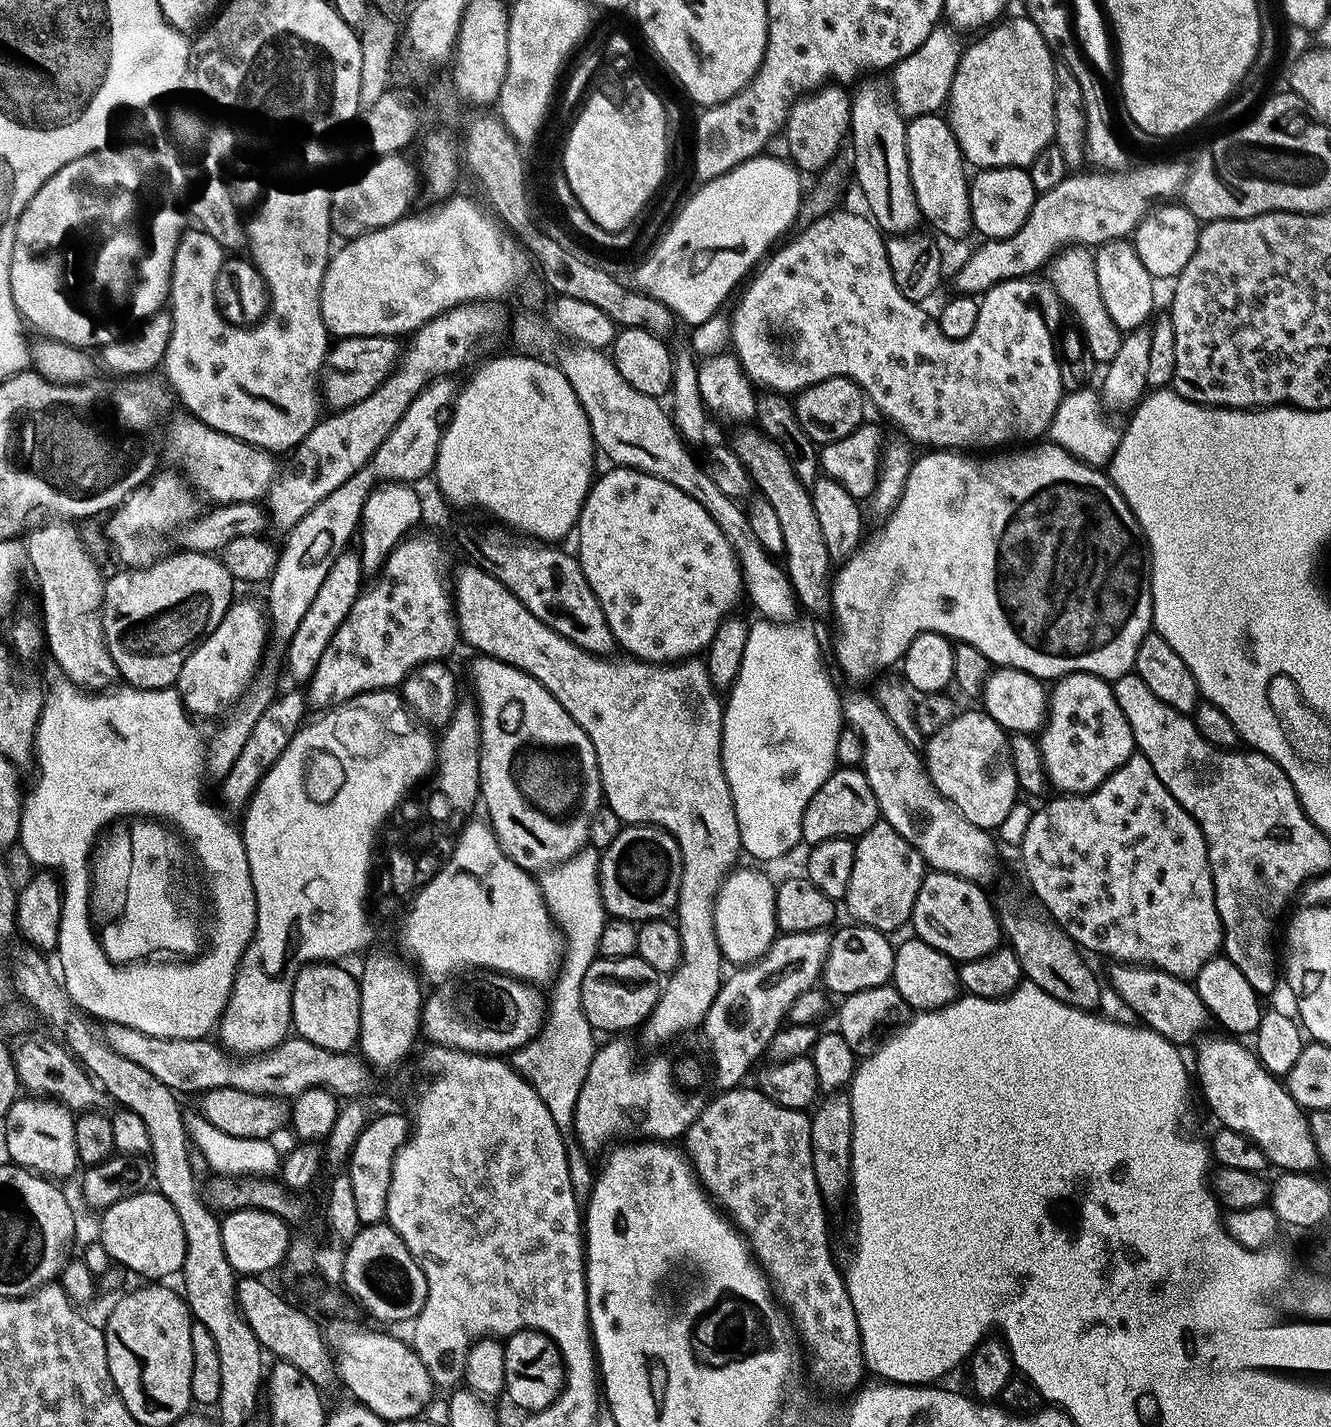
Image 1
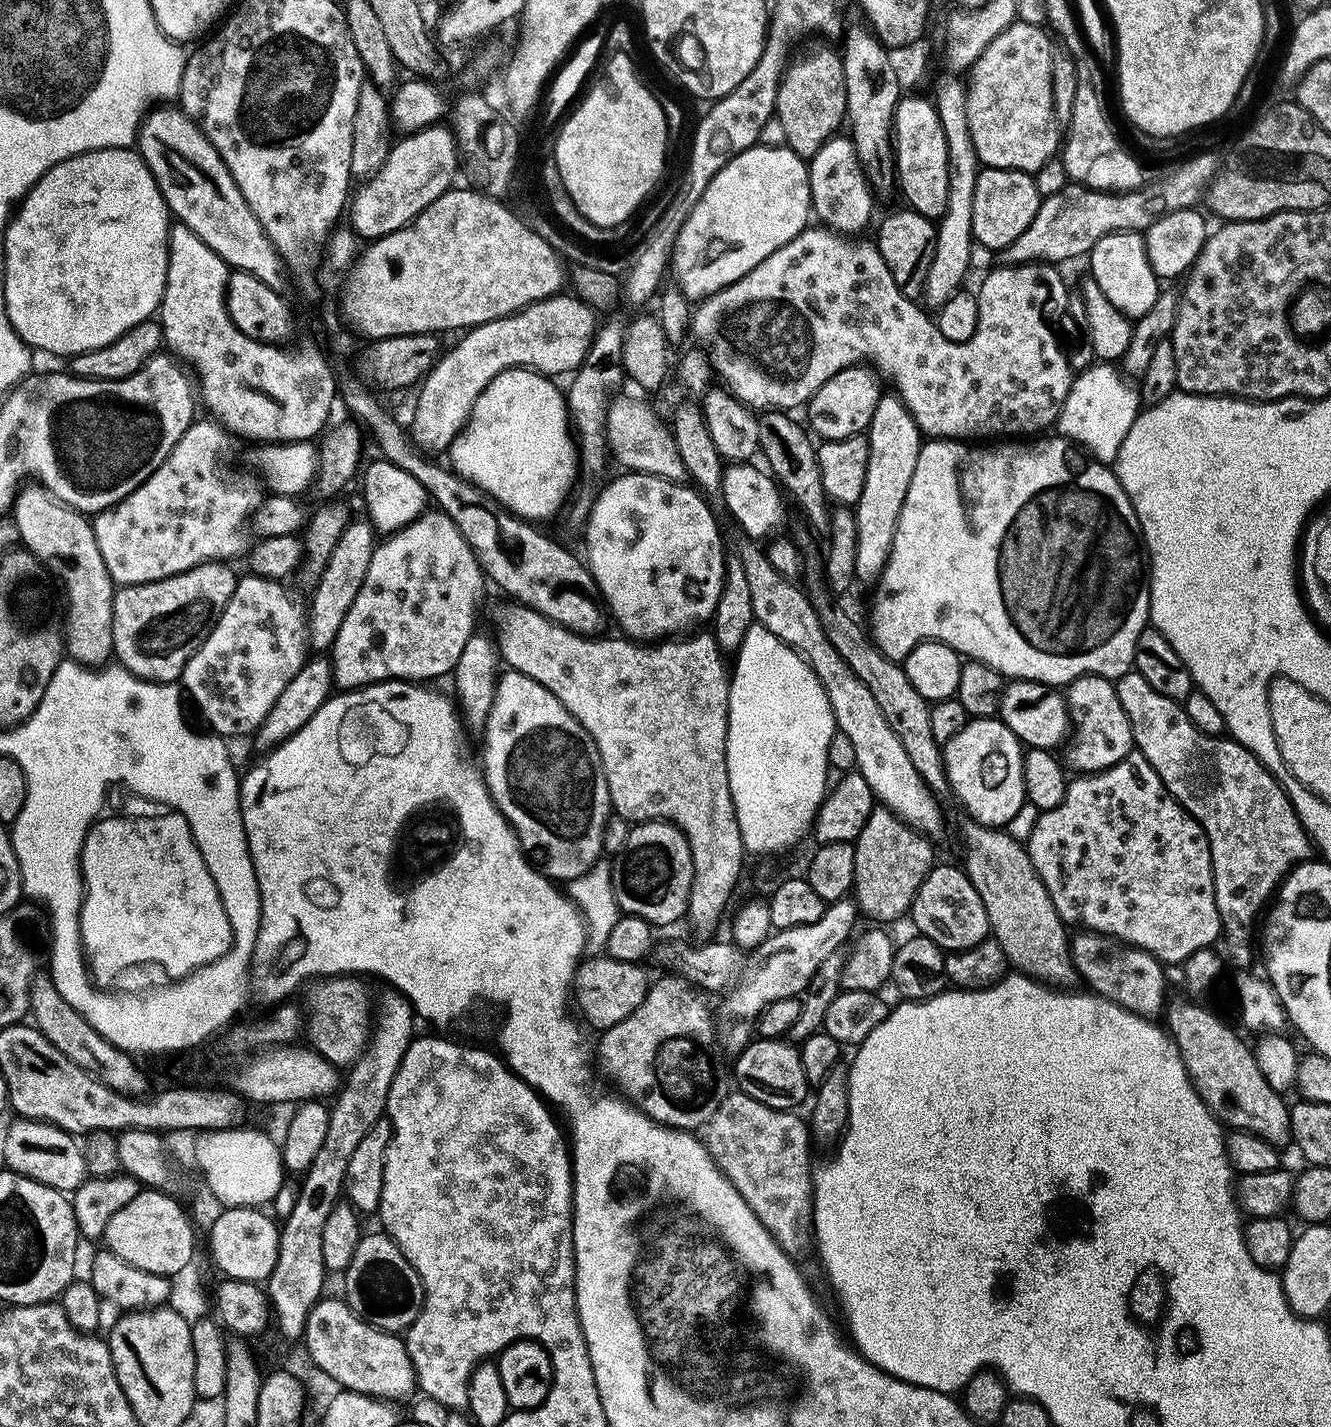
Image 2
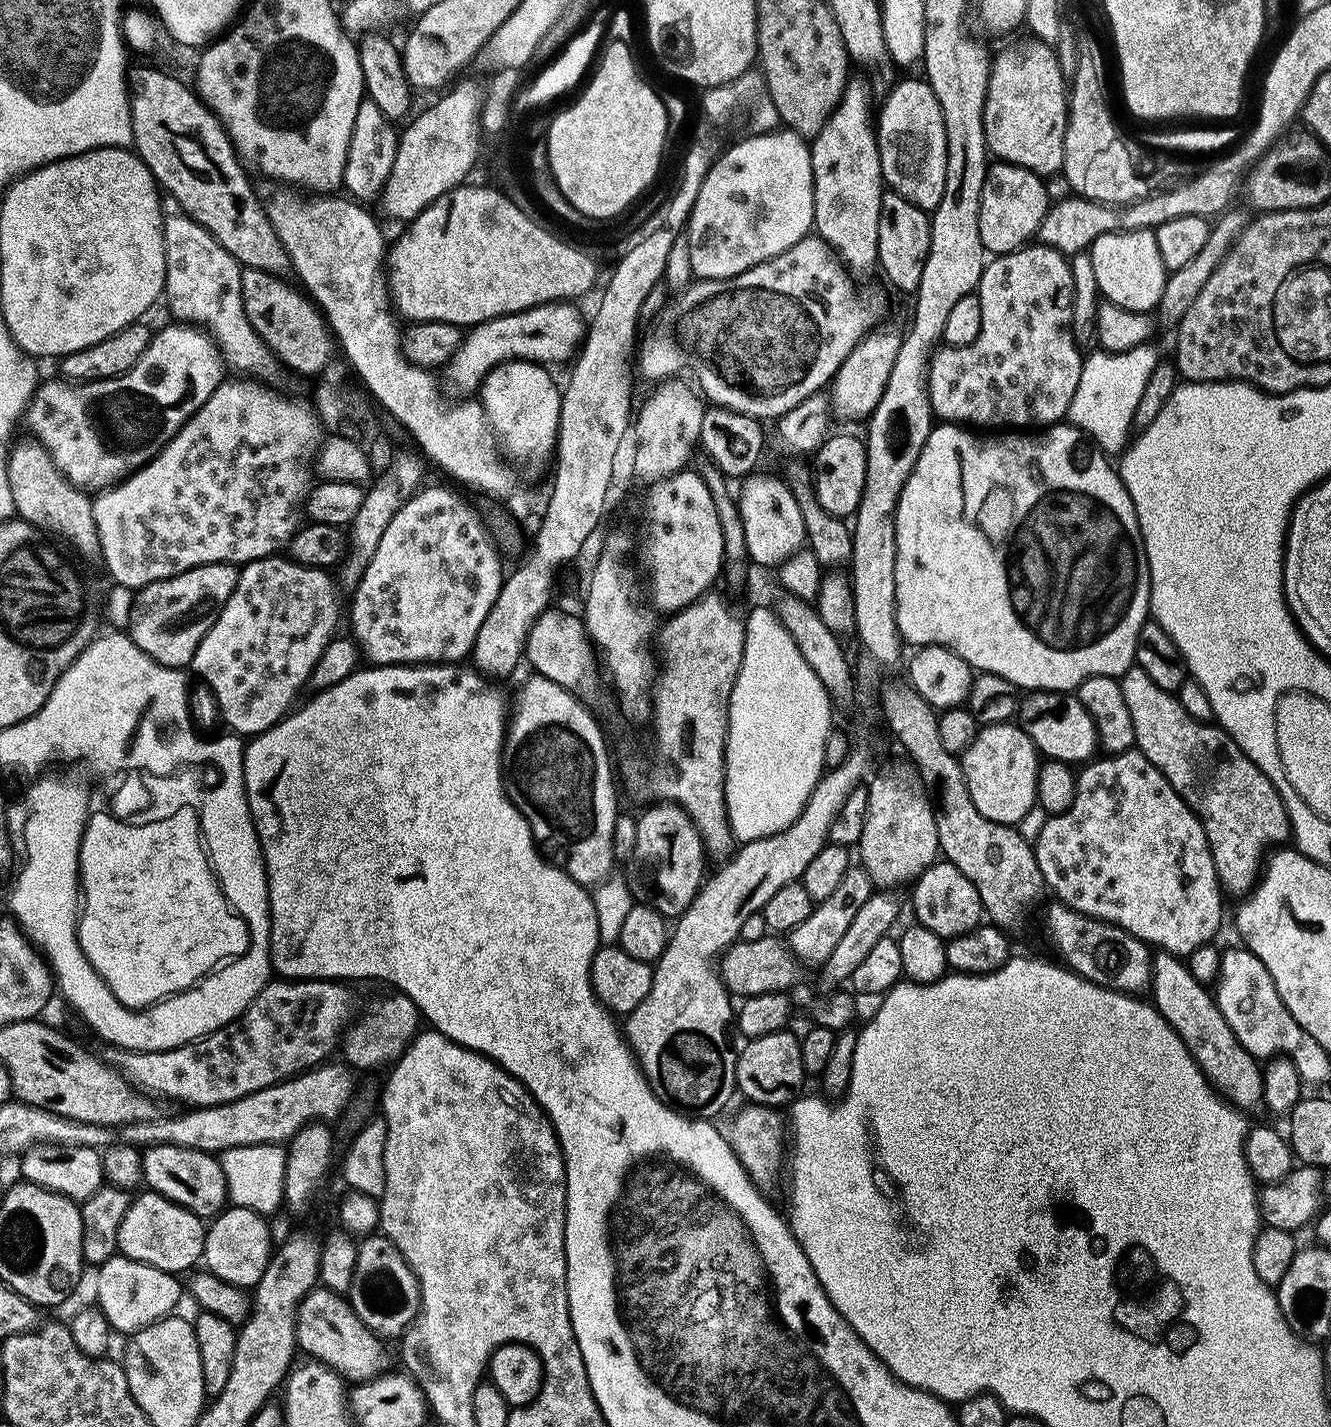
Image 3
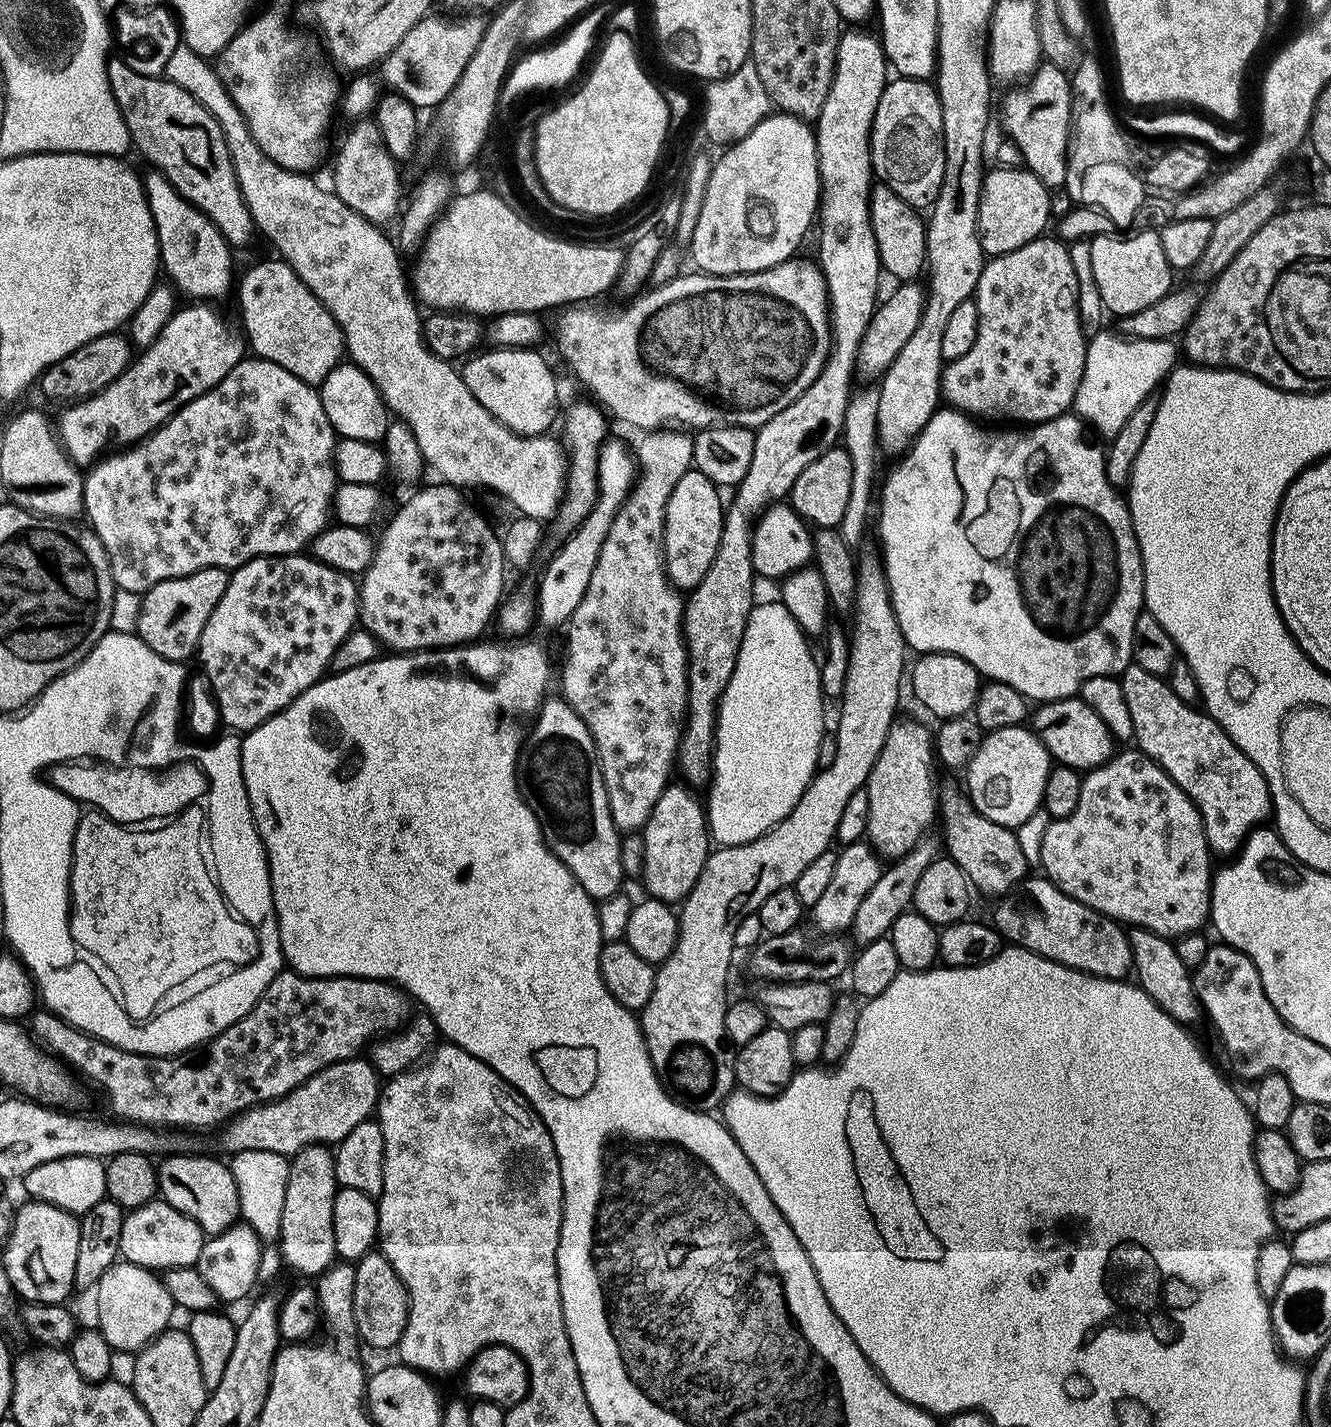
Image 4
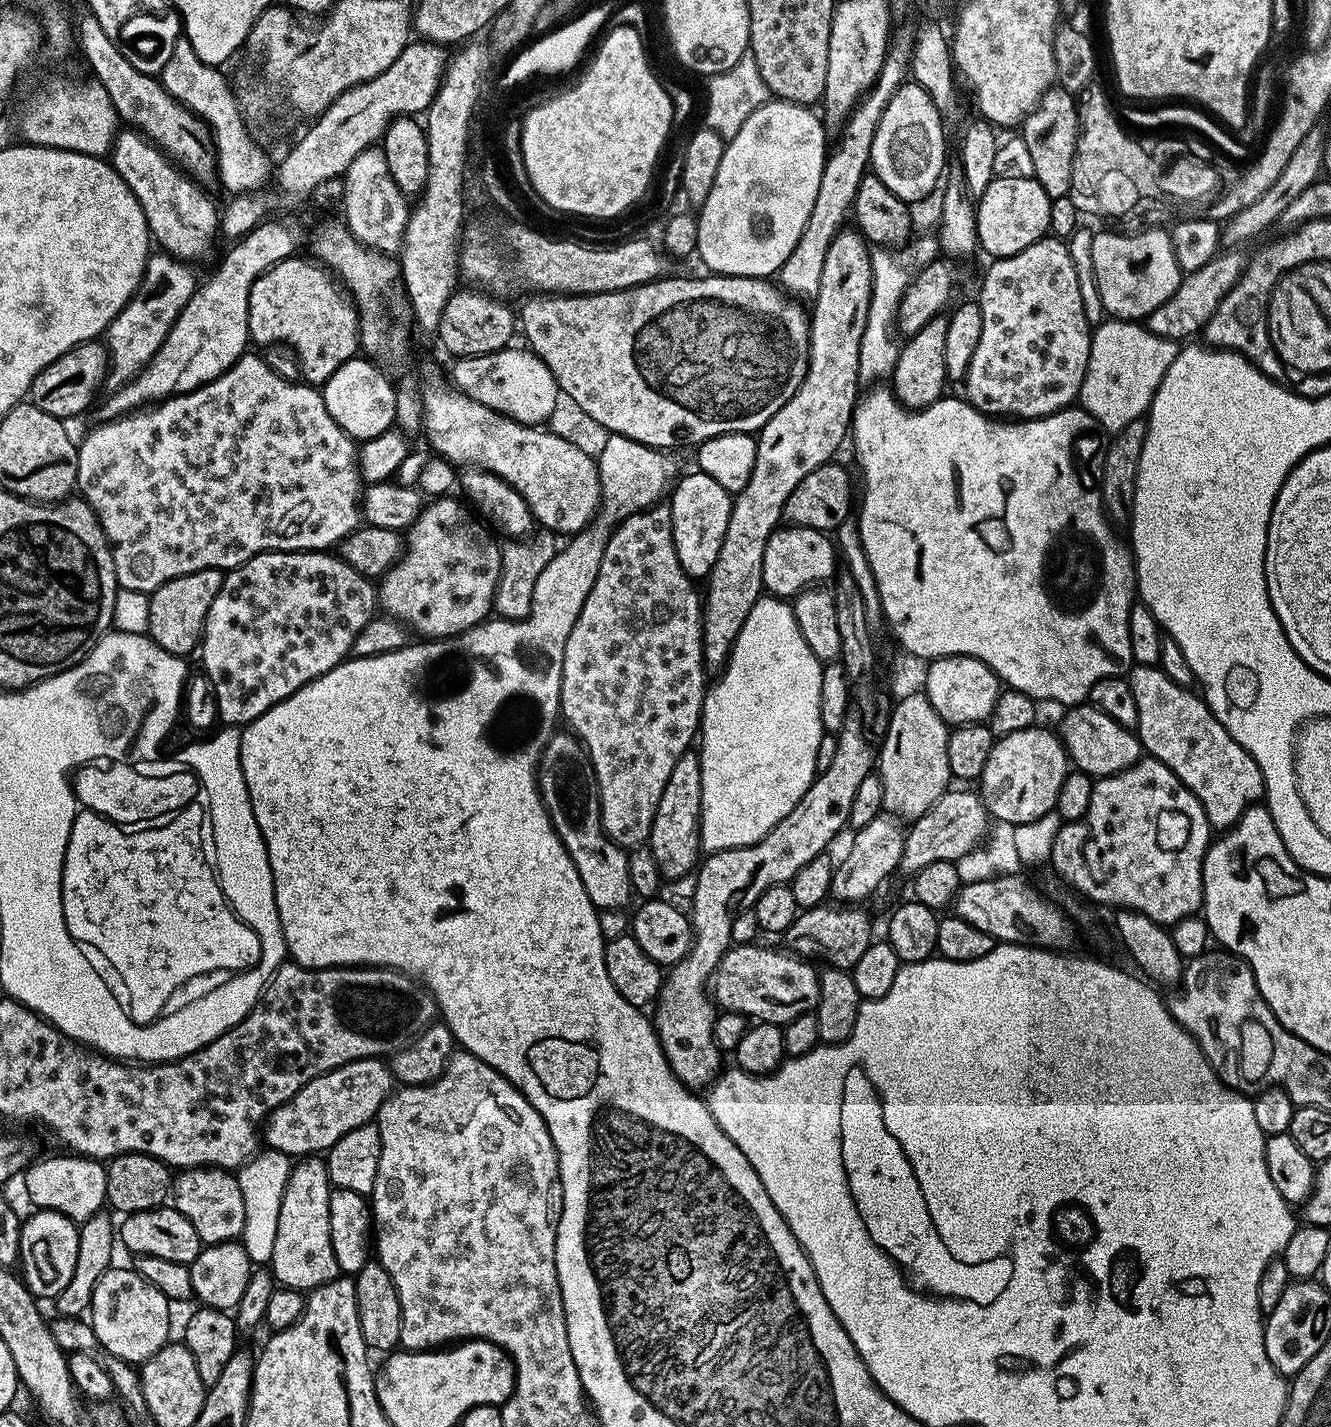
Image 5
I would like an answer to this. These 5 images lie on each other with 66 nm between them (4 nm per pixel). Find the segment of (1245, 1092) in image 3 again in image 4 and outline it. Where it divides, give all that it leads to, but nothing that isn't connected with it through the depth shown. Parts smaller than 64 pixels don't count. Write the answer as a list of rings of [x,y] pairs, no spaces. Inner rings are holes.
[[[1132,928],[1128,932],[1128,941],[1132,947],[1132,965],[1139,987],[1177,1024],[1192,1026],[1196,1019],[1201,1019],[1200,1000],[1192,984],[1193,973],[1189,965],[1182,962],[1176,944],[1169,937],[1159,936],[1145,928]]]

